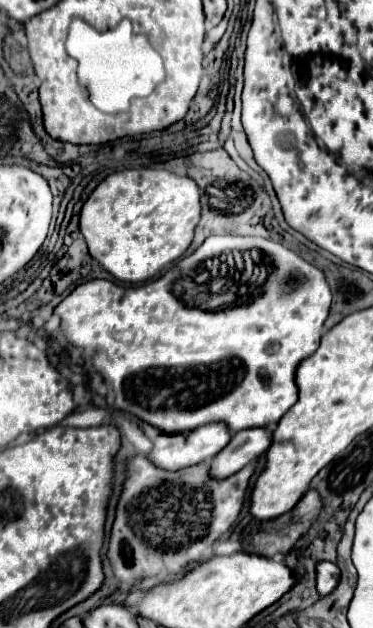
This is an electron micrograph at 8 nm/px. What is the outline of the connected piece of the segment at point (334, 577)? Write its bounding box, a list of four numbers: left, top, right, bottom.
[317,561,341,595]

